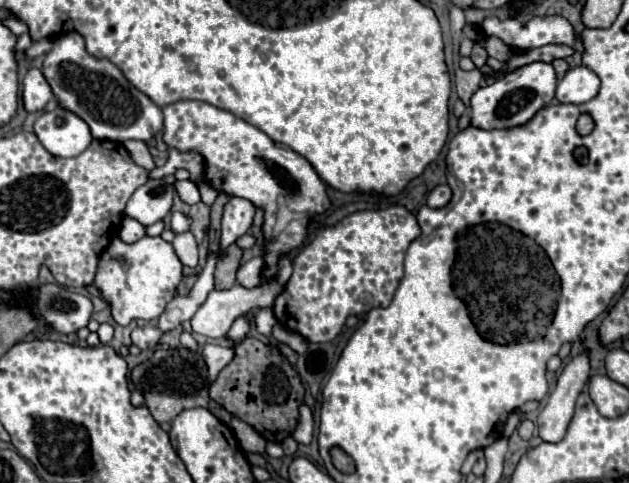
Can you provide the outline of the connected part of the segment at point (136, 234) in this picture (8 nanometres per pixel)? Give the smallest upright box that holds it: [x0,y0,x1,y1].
[119,218,145,244]

